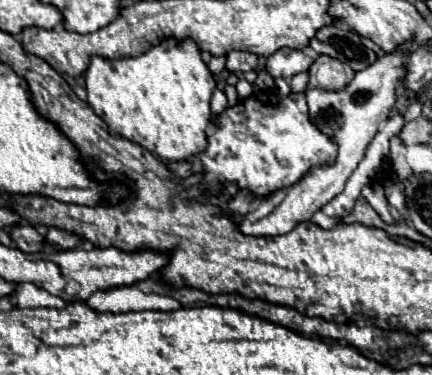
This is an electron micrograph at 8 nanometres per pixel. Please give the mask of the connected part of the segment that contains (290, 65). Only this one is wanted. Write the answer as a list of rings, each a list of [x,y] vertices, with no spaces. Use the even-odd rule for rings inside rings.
[[[278,49],[276,53],[272,53],[266,59],[264,69],[276,79],[282,77],[286,81],[290,81],[296,73],[302,73],[310,67],[310,61],[314,61],[312,57],[308,57],[304,51],[296,51],[296,49]]]

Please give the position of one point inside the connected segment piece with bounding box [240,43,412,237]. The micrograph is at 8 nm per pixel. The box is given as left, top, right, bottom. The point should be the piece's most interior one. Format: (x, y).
(353, 116)

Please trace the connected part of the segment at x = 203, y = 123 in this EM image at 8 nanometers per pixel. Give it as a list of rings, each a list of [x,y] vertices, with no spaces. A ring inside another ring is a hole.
[[[166,39],[166,45],[160,43],[150,51],[128,59],[92,57],[84,77],[88,103],[94,113],[108,125],[108,131],[112,135],[124,137],[166,161],[186,161],[194,155],[200,155],[208,147],[206,127],[210,123],[210,99],[216,83],[206,63],[200,59],[200,51],[190,39],[184,39],[180,43]]]

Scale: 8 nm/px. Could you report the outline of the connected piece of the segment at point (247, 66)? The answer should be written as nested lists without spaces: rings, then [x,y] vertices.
[[[230,51],[226,57],[226,69],[230,73],[246,73],[258,67],[258,57],[248,51]]]

